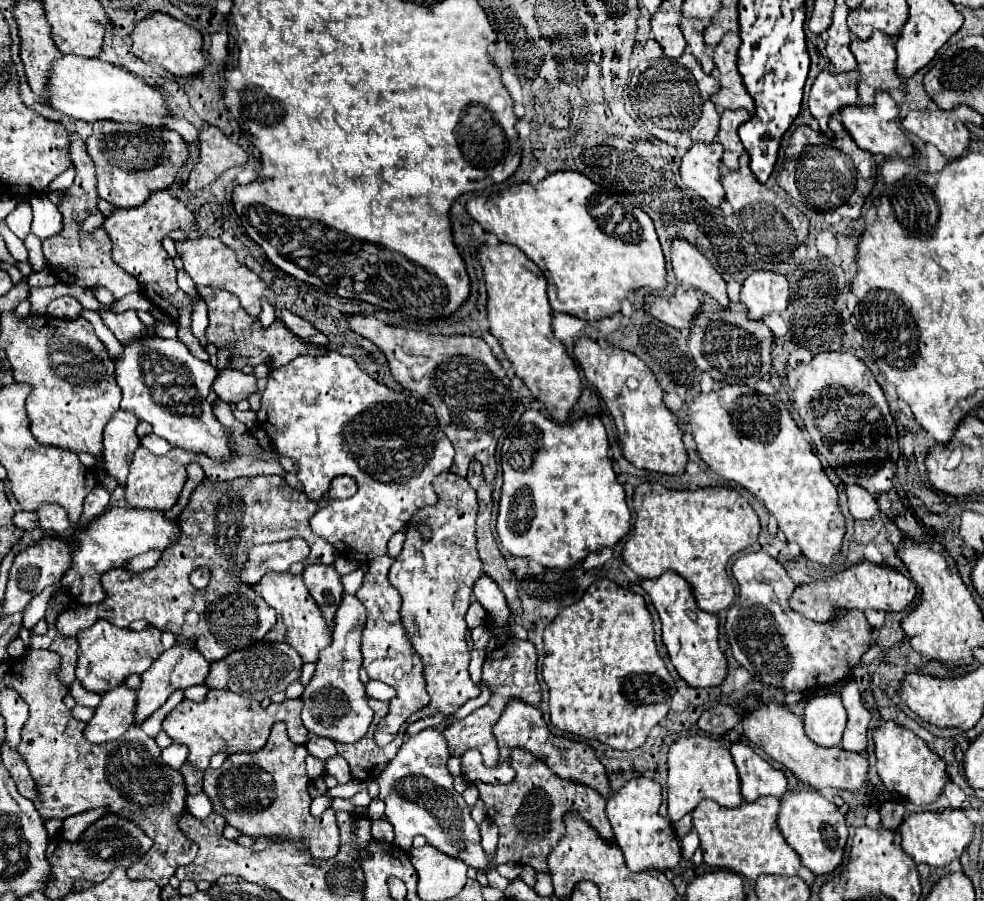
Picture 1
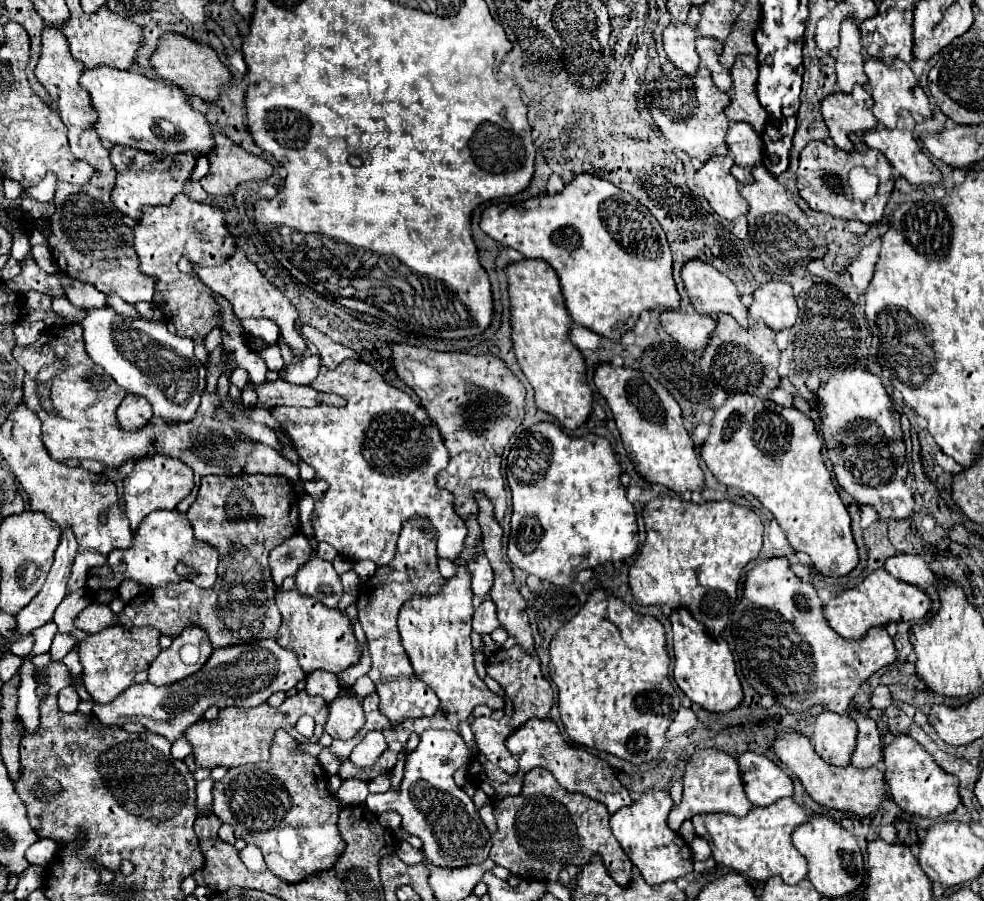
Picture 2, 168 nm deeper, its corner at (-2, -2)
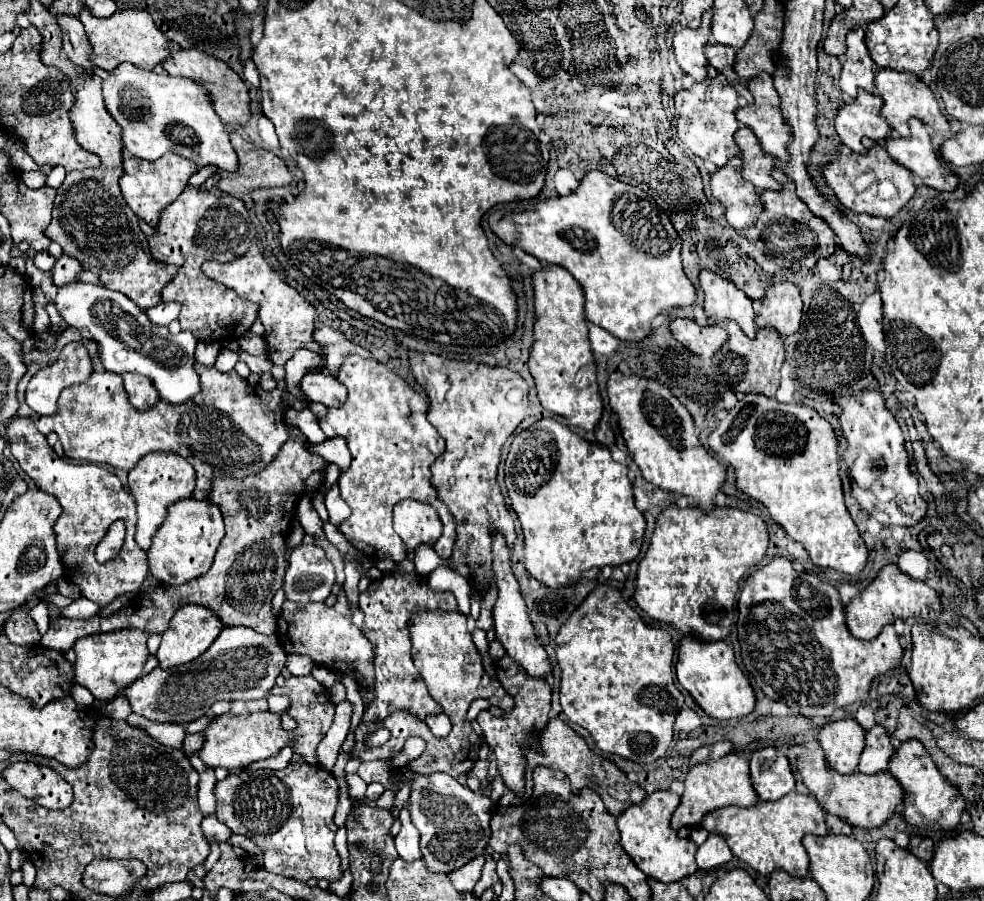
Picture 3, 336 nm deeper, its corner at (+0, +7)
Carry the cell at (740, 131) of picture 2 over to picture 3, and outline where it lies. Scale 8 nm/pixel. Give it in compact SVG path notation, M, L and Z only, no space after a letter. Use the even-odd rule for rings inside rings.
M742 127L734 135L734 139L740 147L740 155L744 161L742 177L759 191L780 190L782 185L770 175L770 171L774 169L774 157L766 155L766 151L762 151L758 137L748 127Z

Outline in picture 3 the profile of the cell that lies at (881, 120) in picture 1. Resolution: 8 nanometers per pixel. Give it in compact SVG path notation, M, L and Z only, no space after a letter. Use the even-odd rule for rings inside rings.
M918 119L910 121L910 129L912 137L890 137L886 141L886 151L890 157L902 167L910 169L916 177L924 179L928 187L936 191L956 191L960 179L952 171L946 171L946 167L938 161L938 153L930 143L928 129Z

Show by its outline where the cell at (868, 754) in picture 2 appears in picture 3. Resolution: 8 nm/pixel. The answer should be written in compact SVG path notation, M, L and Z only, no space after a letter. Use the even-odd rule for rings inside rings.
M876 725L872 731L866 733L866 749L860 755L858 771L866 773L866 775L888 771L888 763L890 763L892 755L894 755L894 747L890 743L886 729Z

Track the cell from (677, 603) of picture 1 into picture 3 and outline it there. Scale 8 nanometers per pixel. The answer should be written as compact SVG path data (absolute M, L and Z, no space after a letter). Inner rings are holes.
M686 635L680 645L680 661L676 665L678 683L694 697L694 701L704 709L706 715L718 721L730 721L746 717L754 711L756 693L750 687L750 681L738 667L734 659L734 651L728 643L716 641L714 645L702 643L700 639Z

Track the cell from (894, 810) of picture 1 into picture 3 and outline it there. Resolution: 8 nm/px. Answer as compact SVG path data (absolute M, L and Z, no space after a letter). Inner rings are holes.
M910 837L910 851L920 857L922 861L930 863L934 855L934 841L924 841L922 837Z

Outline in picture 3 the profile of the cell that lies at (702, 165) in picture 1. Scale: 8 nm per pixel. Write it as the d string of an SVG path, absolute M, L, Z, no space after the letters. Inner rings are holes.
M734 157L726 167L712 173L710 185L714 197L724 205L726 219L734 229L746 229L756 225L760 213L764 211L760 195L752 183L742 179L742 159Z

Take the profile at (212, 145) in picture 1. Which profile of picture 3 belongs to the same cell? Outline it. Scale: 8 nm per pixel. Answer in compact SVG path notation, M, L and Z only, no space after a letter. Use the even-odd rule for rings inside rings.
M230 133L232 145L238 153L240 159L240 169L236 173L226 173L226 171L216 171L216 175L212 175L206 181L206 189L208 191L222 191L222 193L230 193L230 195L242 195L242 193L250 193L256 189L270 189L270 187L288 187L292 183L292 175L286 167L286 163L276 157L274 153L254 147L250 141L242 139L238 133Z

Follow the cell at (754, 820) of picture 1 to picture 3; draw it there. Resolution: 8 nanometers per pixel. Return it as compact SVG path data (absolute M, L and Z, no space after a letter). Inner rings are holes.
M792 791L778 801L760 801L754 807L722 807L704 817L702 829L708 833L718 833L726 839L734 857L746 861L754 871L762 875L770 875L776 869L790 873L792 877L808 875L808 855L802 847L804 835L820 835L828 833L824 809L810 795L800 795Z

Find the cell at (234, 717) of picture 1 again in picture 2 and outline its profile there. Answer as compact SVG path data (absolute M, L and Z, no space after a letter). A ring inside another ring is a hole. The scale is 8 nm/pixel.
M304 690L296 692L294 696L286 698L282 702L280 708L270 708L268 704L260 704L256 708L222 708L216 720L198 720L196 724L192 724L186 732L184 738L192 744L192 754L198 766L204 768L214 768L214 766L242 766L242 764L254 764L260 760L268 760L270 754L270 742L274 738L274 730L284 728L286 732L292 732L292 736L296 738L296 730L294 730L294 722L298 722L298 718L302 714L310 714L316 720L316 730L310 738L302 738L302 740L320 740L322 736L322 726L326 722L326 702L320 696L308 696Z

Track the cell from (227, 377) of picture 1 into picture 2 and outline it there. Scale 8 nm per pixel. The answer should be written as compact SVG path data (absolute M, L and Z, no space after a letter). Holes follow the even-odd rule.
M282 378L276 382L262 382L262 384L248 384L258 394L258 406L274 408L278 404L286 406L316 406L316 404L334 404L344 406L344 400L336 394L324 394L308 386L296 386Z

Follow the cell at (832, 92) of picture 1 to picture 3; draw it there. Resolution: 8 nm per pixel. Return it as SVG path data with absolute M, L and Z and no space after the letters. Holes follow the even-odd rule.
M858 91L858 97L854 103L840 107L836 115L836 131L846 147L850 147L854 153L866 153L862 145L862 137L868 137L872 141L884 143L892 129L882 119L882 99L878 95L870 95L866 91Z

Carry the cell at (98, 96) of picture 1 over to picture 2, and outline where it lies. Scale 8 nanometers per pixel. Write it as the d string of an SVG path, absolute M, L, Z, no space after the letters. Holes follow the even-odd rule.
M108 66L86 68L80 86L88 92L96 112L98 136L112 144L126 144L154 154L208 154L214 148L212 124L196 112L178 86L156 82L140 72L116 70Z

